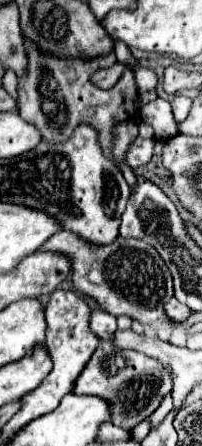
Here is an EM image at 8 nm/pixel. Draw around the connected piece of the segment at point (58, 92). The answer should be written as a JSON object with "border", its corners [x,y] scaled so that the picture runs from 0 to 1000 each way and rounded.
{"border":[[[119,85],[129,99],[129,126],[139,126],[139,148],[129,148],[129,170],[89,175],[89,251],[119,269],[158,274],[218,305],[218,314],[248,318],[317,318],[347,309],[347,296],[396,278],[436,274],[455,278],[485,300],[495,300],[495,323],[515,345],[554,354],[554,283],[673,265],[663,247],[663,224],[683,220],[683,202],[663,188],[663,161],[624,157],[604,175],[574,184],[574,193],[525,206],[446,188],[436,170],[485,157],[485,152],[535,152],[574,139],[564,117],[525,126],[485,126],[455,135],[406,135],[406,130],[267,130],[267,126],[218,126],[178,99],[149,99],[149,90]]]}

